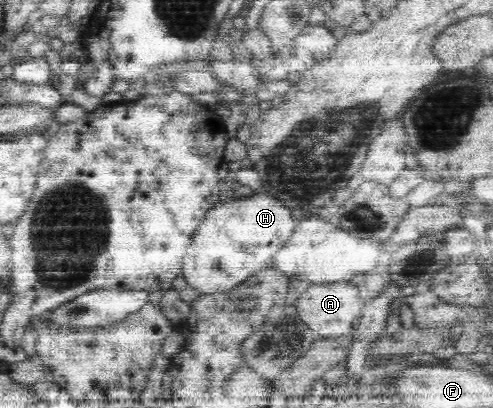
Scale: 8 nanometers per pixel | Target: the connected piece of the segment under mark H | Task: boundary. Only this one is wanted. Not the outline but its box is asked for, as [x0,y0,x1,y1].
[181,193,298,294]

